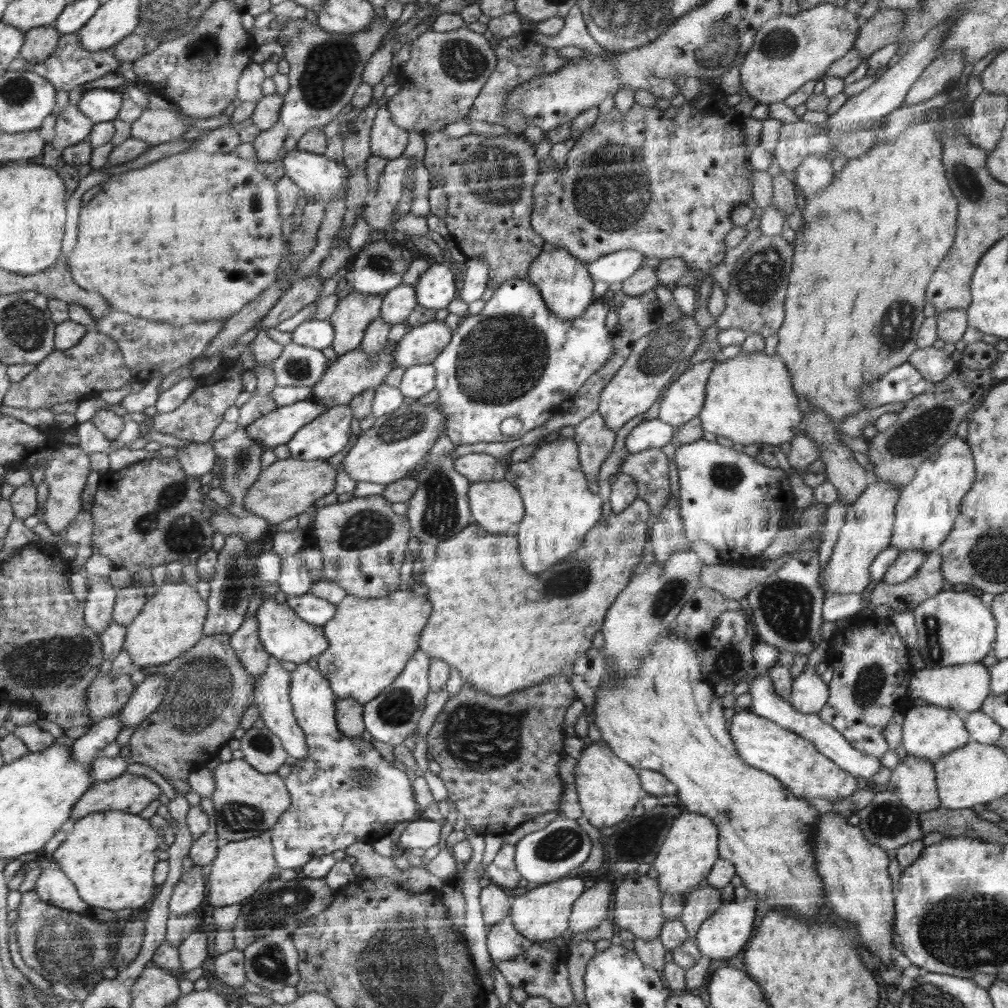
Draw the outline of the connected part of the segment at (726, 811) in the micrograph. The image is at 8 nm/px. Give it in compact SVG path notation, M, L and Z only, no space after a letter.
M674 628L666 630L661 636L658 636L652 644L650 644L650 654L644 658L644 664L637 670L637 673L632 673L628 680L626 679L610 679L611 674L606 671L605 677L602 678L599 688L595 692L595 705L594 711L594 723L598 726L598 730L601 734L601 739L607 746L613 751L613 754L620 759L624 759L632 767L636 767L637 770L649 769L659 774L662 774L669 782L674 783L677 788L677 796L682 801L684 807L689 812L700 812L700 814L706 814L706 817L712 818L713 822L716 822L718 829L720 830L720 856L732 862L735 866L736 875L744 882L744 887L748 888L750 892L756 892L758 900L764 902L770 902L772 906L784 906L784 908L790 908L792 912L796 914L802 914L804 918L812 918L820 906L824 904L824 888L822 888L822 882L820 882L820 876L816 874L816 860L814 860L814 854L812 854L812 846L810 846L810 840L812 840L812 828L818 820L818 810L808 804L806 800L802 798L794 798L790 794L790 790L778 782L774 776L758 770L757 767L749 766L749 764L738 755L736 748L734 747L733 738L726 728L726 722L724 720L712 720L708 718L710 714L710 704L714 702L714 690L710 690L712 686L702 678L700 674L701 659L697 655L697 651L693 647L693 643L687 641L684 637L679 637L674 634Z

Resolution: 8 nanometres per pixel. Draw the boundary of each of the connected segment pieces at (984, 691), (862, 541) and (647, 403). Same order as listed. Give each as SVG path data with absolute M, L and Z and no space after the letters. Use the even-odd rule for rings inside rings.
M968 663L949 667L925 667L912 675L907 696L921 698L930 705L949 707L964 720L976 710L981 710L984 699L991 694L989 668L980 663Z
M871 478L869 485L865 488L865 492L848 507L845 514L845 523L840 529L832 556L830 556L830 560L822 572L823 578L820 585L825 596L862 593L864 588L870 584L870 565L876 558L876 555L882 552L891 542L892 529L895 521L895 508L901 490L902 486L893 486L893 484L889 484L885 480Z
M682 314L678 319L682 320L662 323L656 330L648 332L646 337L636 341L626 362L602 389L597 411L608 428L617 431L632 418L646 412L656 402L664 384L674 376L680 362L695 353L700 340L703 340L702 330L693 316Z

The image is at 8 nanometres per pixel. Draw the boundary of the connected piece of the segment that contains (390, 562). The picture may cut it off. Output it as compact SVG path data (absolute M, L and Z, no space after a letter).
M382 495L367 497L348 496L337 503L317 509L315 525L311 532L321 550L323 560L323 575L321 578L333 580L342 585L348 595L360 598L388 597L400 586L400 566L404 562L406 544L410 540L410 527L406 516L398 516L392 512L390 501Z

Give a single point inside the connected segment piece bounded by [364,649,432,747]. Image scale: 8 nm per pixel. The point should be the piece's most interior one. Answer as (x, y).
(390, 717)

